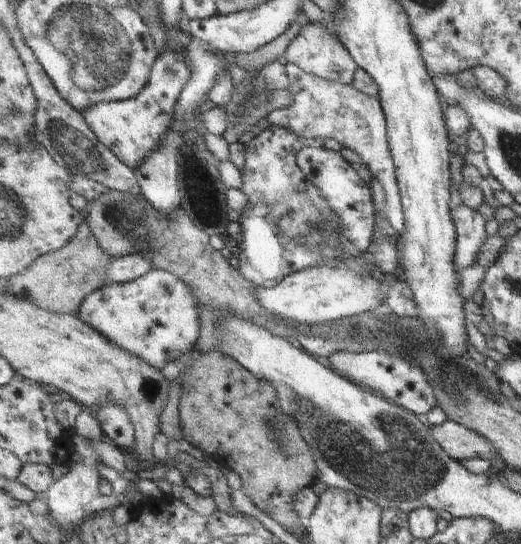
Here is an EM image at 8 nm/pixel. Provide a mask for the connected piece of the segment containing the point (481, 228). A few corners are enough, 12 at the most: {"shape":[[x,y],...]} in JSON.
{"shape":[[462,203],[458,231],[454,261],[472,267],[489,238],[486,219]]}

